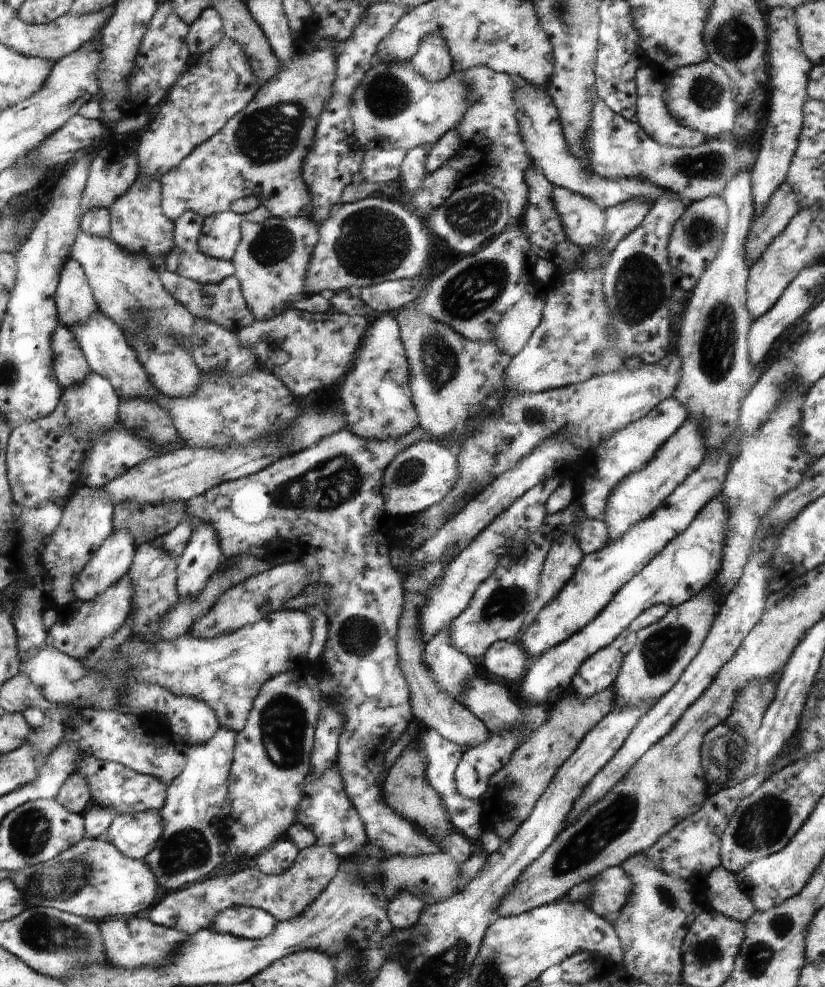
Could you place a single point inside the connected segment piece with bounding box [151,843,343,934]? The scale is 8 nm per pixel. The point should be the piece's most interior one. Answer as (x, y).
(286, 897)

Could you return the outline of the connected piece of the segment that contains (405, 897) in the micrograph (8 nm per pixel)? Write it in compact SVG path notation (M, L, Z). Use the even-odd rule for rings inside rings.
M403 890L389 902L388 918L395 929L406 930L406 928L416 926L425 906L424 901L420 900L418 895L414 896L414 894Z

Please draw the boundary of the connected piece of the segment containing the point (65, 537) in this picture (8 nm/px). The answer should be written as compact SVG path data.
M78 488L78 492L63 504L63 518L60 530L50 538L48 548L44 550L43 570L52 579L54 592L52 596L59 609L68 604L79 602L76 598L76 582L80 574L88 568L102 544L114 534L115 506L107 490L100 488Z

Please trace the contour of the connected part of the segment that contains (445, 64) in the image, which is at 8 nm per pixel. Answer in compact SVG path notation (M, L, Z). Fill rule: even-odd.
M438 34L428 35L428 38L420 44L420 50L411 58L414 72L420 74L430 84L442 82L454 72L454 61L444 38Z

